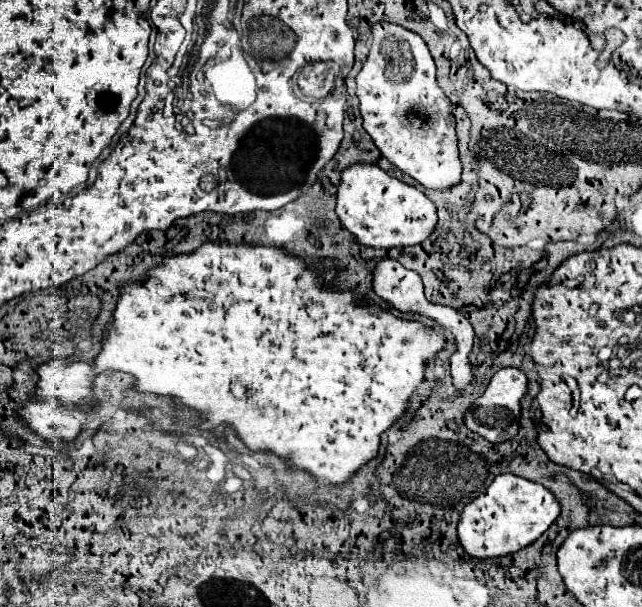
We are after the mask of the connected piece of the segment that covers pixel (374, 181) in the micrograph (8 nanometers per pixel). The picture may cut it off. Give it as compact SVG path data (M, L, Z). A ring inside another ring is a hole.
M357 162L347 166L341 172L341 184L337 188L337 216L341 218L343 226L363 244L371 248L405 248L405 246L415 246L421 244L431 236L437 224L437 210L435 204L415 186L407 186L405 182L389 176L383 172L377 164L367 164L367 162Z

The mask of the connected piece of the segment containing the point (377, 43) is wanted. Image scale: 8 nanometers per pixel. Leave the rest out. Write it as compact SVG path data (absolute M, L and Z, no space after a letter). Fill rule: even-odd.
M389 22L375 24L371 32L371 52L357 74L365 132L391 164L427 190L445 190L459 184L461 158L455 118L451 118L449 98L437 84L435 62L427 44L419 34Z

